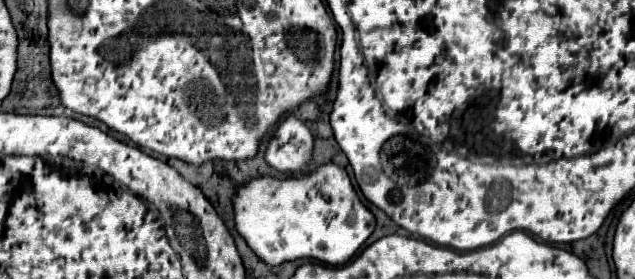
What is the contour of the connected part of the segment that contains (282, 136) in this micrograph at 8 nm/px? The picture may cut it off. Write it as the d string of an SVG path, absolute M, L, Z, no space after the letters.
M288 114L278 122L266 140L266 162L280 172L300 172L312 158L312 132L308 126Z

